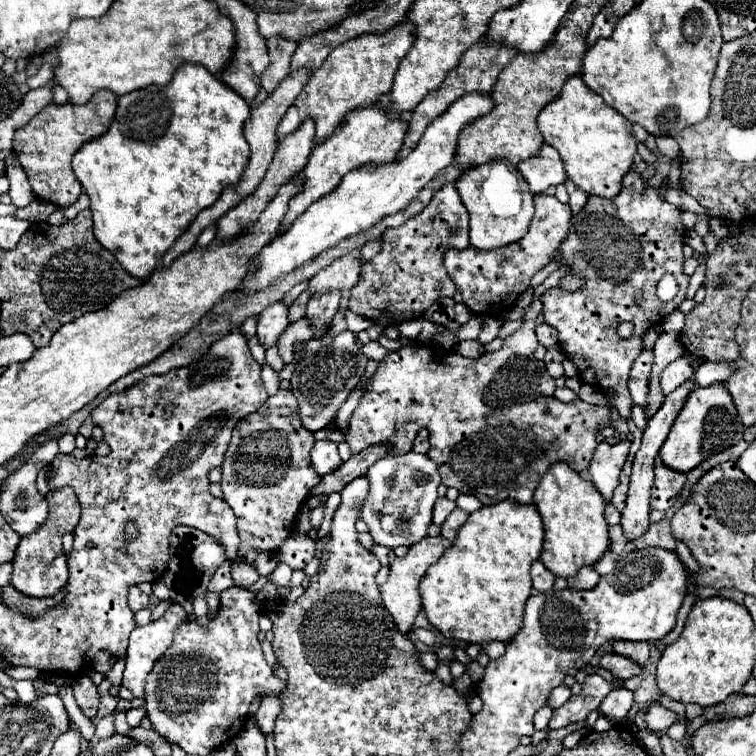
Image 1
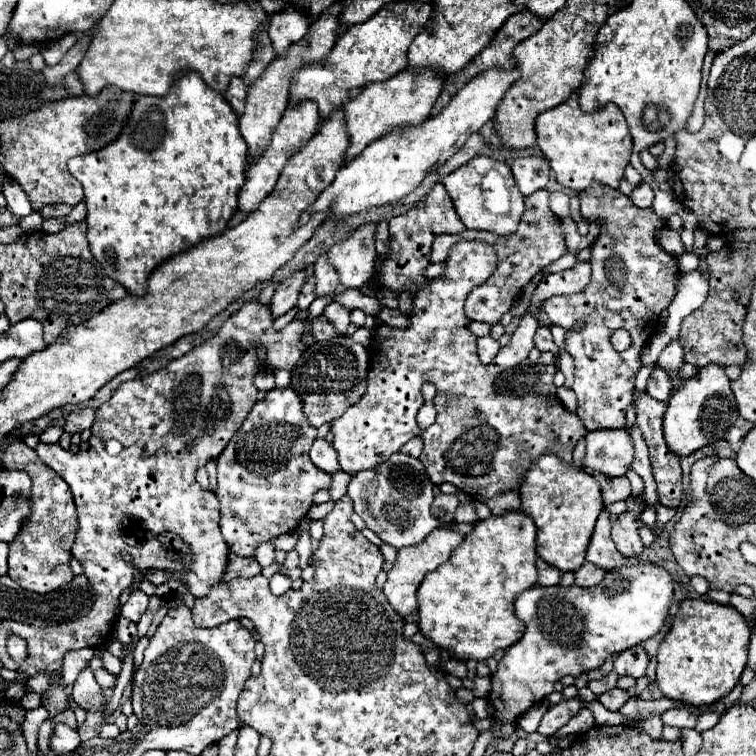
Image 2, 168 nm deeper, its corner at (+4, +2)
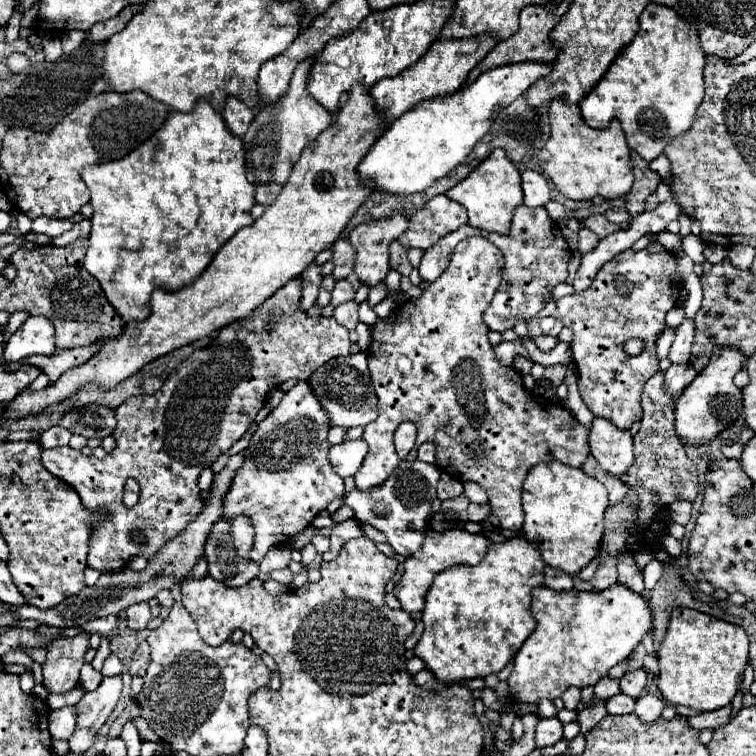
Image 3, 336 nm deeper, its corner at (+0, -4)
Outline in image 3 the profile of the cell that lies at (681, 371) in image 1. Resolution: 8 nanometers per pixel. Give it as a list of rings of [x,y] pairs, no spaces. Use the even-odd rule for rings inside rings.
[[[685,319],[679,327],[677,327],[677,337],[671,345],[669,351],[669,361],[671,363],[689,363],[689,355],[691,355],[691,343],[693,343],[693,321]]]

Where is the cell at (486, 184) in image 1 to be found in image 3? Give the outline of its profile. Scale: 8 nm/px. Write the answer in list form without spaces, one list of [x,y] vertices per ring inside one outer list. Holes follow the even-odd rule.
[[[493,151],[487,159],[483,159],[473,173],[469,173],[461,183],[445,193],[449,199],[461,203],[469,213],[469,225],[485,231],[495,231],[501,235],[509,235],[513,211],[523,205],[523,189],[517,167],[503,155],[503,151]]]

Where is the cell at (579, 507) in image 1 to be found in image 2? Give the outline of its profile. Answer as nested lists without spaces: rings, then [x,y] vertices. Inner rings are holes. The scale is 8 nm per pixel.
[[[543,455],[525,473],[519,489],[521,511],[535,521],[537,555],[559,571],[577,571],[585,563],[585,551],[591,541],[595,521],[603,509],[599,483],[583,469],[561,461],[557,455]]]

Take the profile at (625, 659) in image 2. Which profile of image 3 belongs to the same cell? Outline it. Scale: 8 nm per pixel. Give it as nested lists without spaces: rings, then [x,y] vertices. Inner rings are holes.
[[[635,669],[635,671],[629,671],[621,677],[621,691],[629,697],[639,697],[643,693],[647,685],[647,671],[645,669]]]

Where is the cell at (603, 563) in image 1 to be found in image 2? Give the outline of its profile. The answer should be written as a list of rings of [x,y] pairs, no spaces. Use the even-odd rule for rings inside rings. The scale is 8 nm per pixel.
[[[601,511],[591,543],[587,547],[587,557],[585,561],[599,565],[603,569],[613,569],[613,567],[621,567],[621,565],[633,565],[637,563],[637,559],[625,559],[621,557],[621,553],[615,549],[615,543],[611,539],[611,521],[609,521],[611,513]]]

